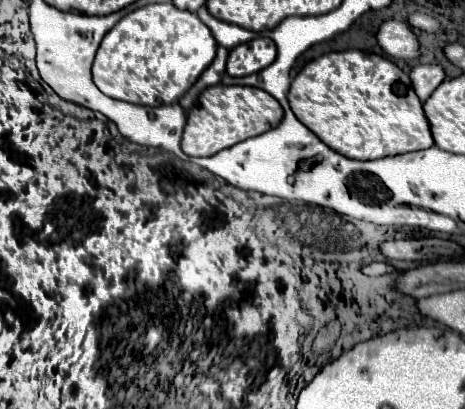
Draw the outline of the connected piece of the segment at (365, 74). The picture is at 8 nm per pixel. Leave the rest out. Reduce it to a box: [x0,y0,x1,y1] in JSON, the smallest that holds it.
[288,50,434,160]

